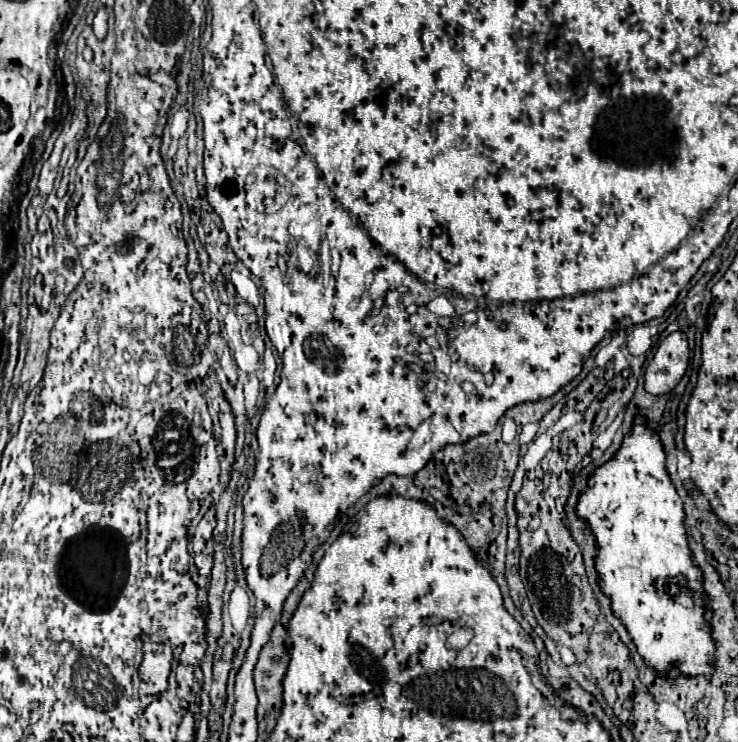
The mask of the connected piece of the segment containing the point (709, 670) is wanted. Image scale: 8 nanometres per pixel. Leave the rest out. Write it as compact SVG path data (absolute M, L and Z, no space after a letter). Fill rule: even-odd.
M636 415L630 433L624 435L624 441L614 457L588 475L588 487L578 497L576 515L588 523L598 545L600 559L594 559L598 585L602 593L610 597L614 615L622 619L644 663L662 677L668 677L670 671L678 671L682 677L710 679L716 671L716 641L712 641L712 627L706 619L710 607L704 597L702 569L692 561L684 527L686 515L682 499L666 471L666 455L660 435L646 425L646 417ZM588 493L596 493L596 499L590 503Z

